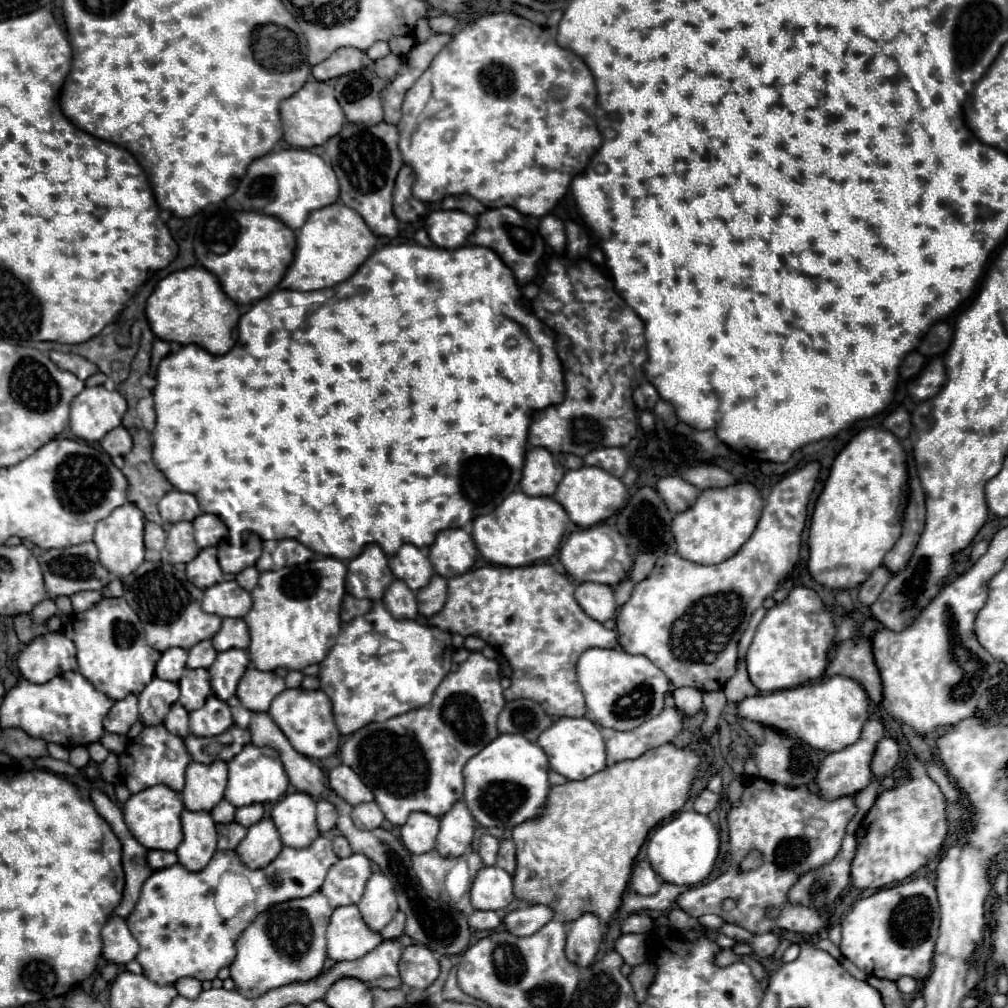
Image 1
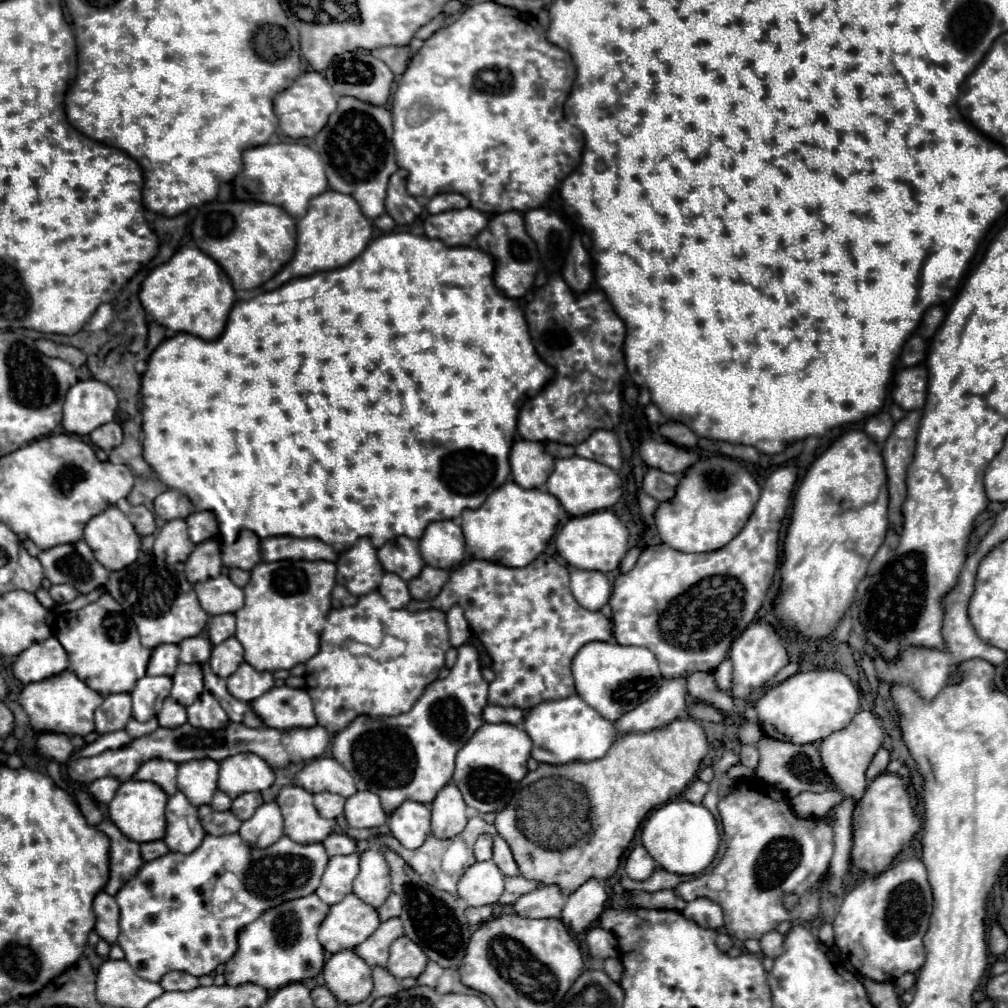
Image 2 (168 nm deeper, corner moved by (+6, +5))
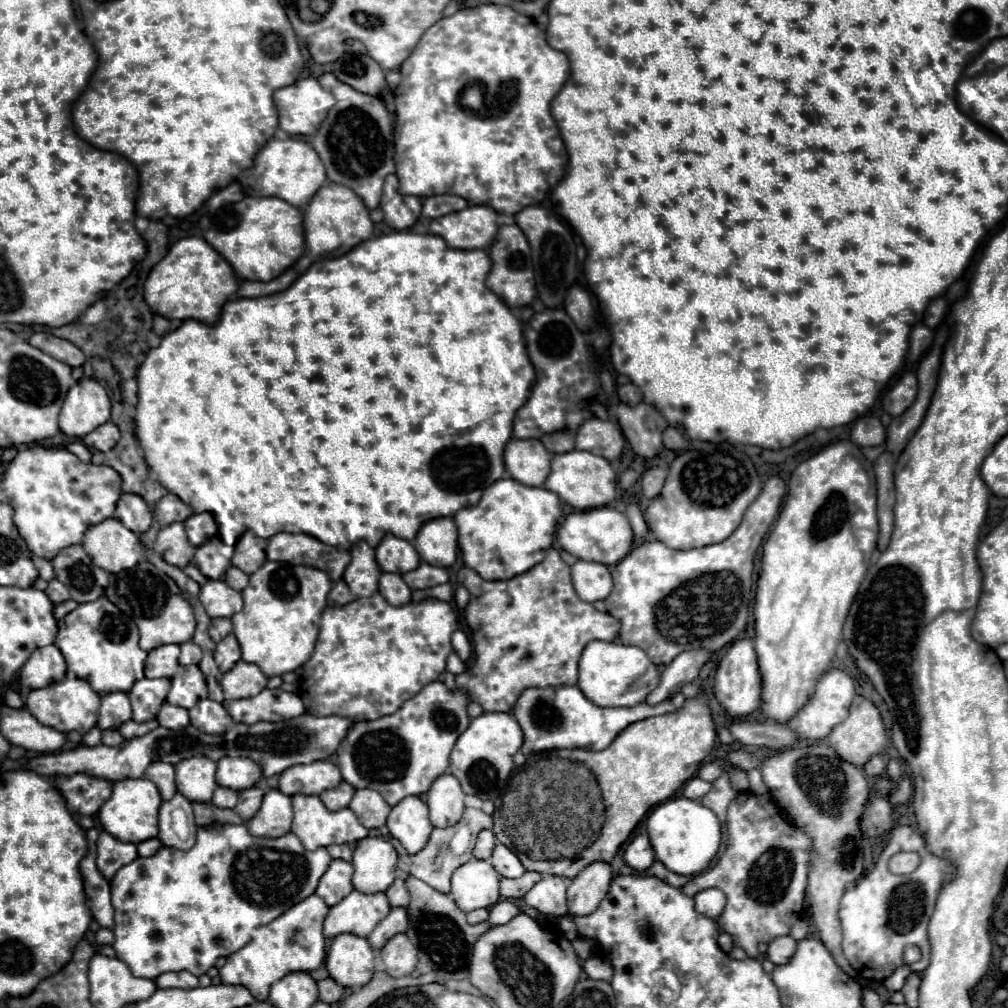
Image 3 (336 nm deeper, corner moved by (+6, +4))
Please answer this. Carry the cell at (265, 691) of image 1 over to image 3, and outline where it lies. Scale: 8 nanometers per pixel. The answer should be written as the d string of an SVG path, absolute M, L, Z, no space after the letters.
M238 661L234 669L224 673L222 689L226 699L244 699L258 695L268 683L268 677L260 671L258 665Z

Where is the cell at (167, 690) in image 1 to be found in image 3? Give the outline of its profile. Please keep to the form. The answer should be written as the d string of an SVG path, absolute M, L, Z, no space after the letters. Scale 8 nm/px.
M140 679L130 689L128 697L132 701L132 719L138 723L150 721L160 711L170 689L170 679Z

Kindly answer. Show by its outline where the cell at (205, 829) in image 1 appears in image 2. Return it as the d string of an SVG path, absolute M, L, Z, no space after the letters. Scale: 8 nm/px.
M176 792L174 796L170 796L170 800L166 804L166 836L164 836L164 842L168 844L168 848L172 852L188 854L188 852L194 852L200 846L200 840L204 836L206 836L206 832L204 832L204 828L198 820L196 806L192 806L182 792Z

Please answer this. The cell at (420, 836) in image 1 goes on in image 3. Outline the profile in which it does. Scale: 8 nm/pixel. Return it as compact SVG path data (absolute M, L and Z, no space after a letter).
M406 797L388 815L390 835L396 837L408 853L418 853L428 843L432 823L428 819L428 805L420 797Z

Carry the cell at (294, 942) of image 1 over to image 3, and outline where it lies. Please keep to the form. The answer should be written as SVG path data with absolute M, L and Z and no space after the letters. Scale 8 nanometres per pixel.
M310 895L268 925L260 925L252 941L226 959L226 965L220 969L222 983L244 985L256 997L256 1001L266 1001L268 989L272 987L272 983L280 981L284 973L316 971L320 967L320 959L324 963L326 957L326 939L322 935L326 913L328 905L318 895Z

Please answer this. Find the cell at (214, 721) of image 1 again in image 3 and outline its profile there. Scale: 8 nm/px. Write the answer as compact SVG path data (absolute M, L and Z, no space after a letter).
M202 699L190 709L190 723L198 727L200 731L212 733L212 735L226 733L234 725L226 709L220 703L210 701L210 699Z

